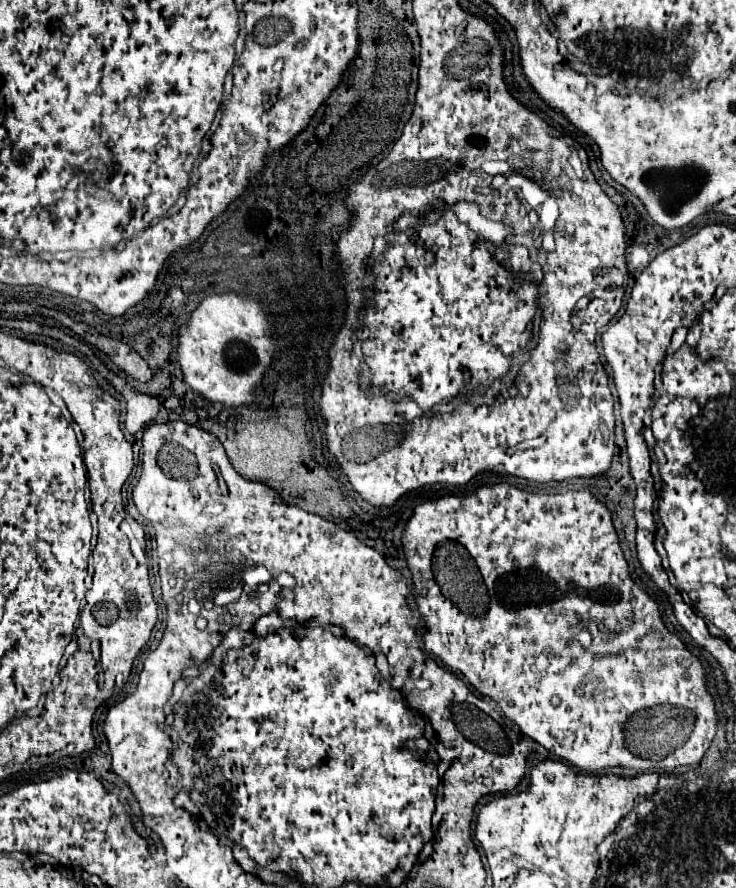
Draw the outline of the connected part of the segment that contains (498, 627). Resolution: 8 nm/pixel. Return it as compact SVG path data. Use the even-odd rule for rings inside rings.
M496 484L496 486L482 486L470 496L442 496L438 500L424 502L424 504L416 506L412 518L406 524L402 544L404 544L408 568L414 574L414 584L416 584L416 592L418 592L416 604L418 604L420 614L424 616L426 628L428 628L428 632L424 636L426 652L438 656L448 668L460 672L482 696L492 698L500 706L504 716L510 718L512 722L516 722L526 736L530 736L532 740L540 742L546 750L556 752L560 758L568 760L572 766L586 770L586 772L600 772L604 768L614 768L614 766L624 766L624 768L638 770L638 772L640 770L642 772L648 772L648 770L650 772L656 772L656 770L672 772L678 766L696 764L702 760L704 752L708 750L710 742L714 740L716 722L718 722L718 716L714 710L714 700L704 688L704 668L700 666L698 658L692 656L684 644L682 644L682 650L676 650L678 636L668 632L666 626L658 626L658 620L660 620L658 606L652 602L652 597L640 590L636 586L636 582L630 578L628 564L626 564L624 554L618 546L620 542L618 542L618 534L612 524L612 516L604 504L600 504L596 498L590 496L590 492L578 490L578 492L564 492L564 494L543 494L524 492L524 490L518 490L508 484ZM634 604L636 606L640 604L638 610L632 608ZM580 620L590 622L588 628L590 628L592 644L588 648L584 648L576 640L576 632L582 628ZM656 706L660 708L658 714L656 714L656 710L654 710L654 714L650 714L652 708L656 708Z

